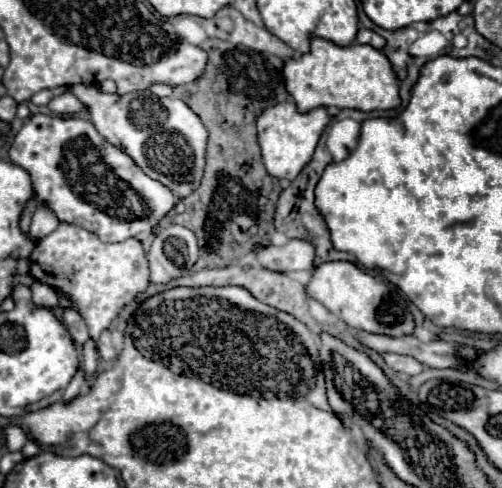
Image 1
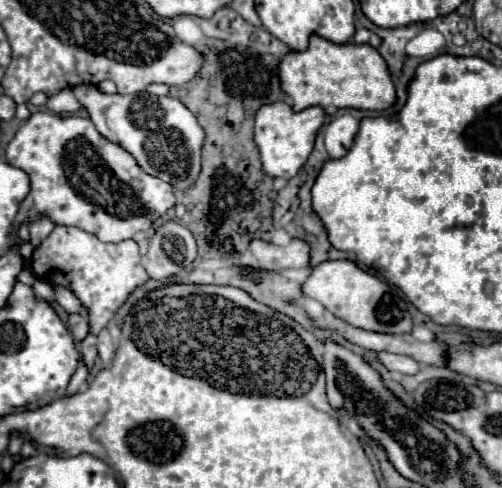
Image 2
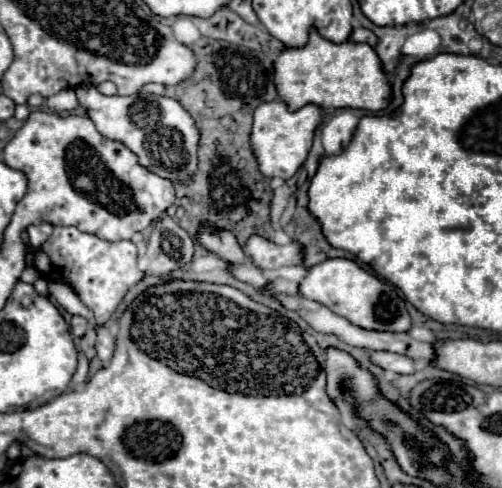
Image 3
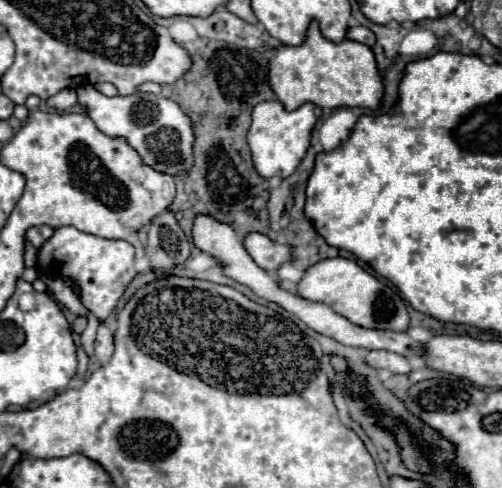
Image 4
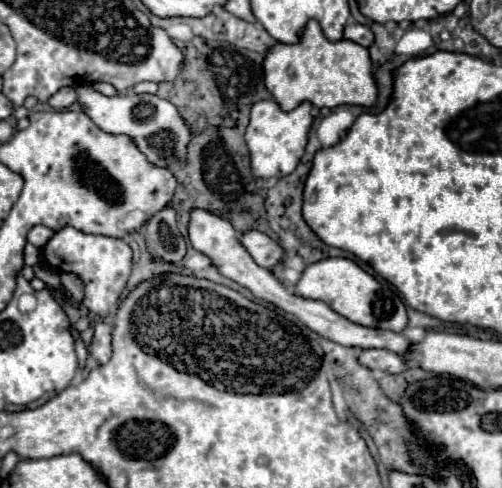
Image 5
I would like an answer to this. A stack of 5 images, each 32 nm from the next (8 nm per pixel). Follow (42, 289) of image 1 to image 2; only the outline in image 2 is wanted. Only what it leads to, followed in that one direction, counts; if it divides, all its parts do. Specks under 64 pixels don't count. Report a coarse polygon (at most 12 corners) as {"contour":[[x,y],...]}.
{"contour":[[38,280],[32,284],[36,298],[54,300],[48,282]]}

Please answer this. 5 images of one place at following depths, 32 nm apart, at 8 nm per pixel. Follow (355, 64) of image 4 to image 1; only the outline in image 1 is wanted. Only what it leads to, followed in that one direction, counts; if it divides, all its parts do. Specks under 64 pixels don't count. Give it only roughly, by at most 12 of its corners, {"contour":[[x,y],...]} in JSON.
{"contour":[[312,38],[282,76],[298,112],[400,104],[386,56]]}

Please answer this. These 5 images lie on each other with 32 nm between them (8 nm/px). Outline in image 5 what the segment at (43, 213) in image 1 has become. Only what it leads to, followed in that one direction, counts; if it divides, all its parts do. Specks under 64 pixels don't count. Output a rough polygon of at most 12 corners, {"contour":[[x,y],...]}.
{"contour":[[34,226],[28,242],[42,248],[50,238],[48,226]]}

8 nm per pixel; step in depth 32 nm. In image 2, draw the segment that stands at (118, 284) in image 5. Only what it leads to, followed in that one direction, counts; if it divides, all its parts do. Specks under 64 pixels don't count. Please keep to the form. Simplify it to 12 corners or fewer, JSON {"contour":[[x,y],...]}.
{"contour":[[56,226],[30,268],[90,312],[94,334],[148,280],[134,240]]}

